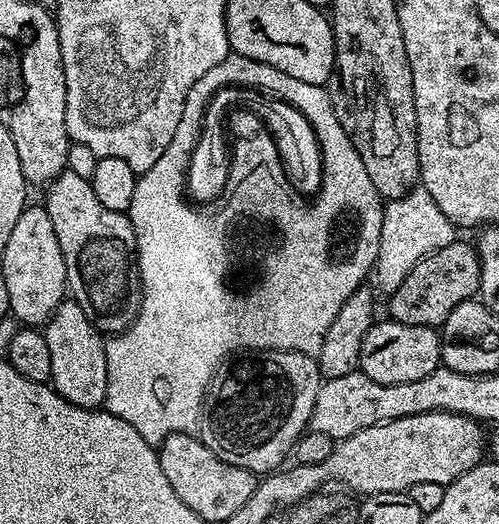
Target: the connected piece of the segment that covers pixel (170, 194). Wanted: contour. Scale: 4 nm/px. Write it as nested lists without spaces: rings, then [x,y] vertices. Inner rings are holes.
[[[233,53],[226,55],[220,65],[208,69],[208,73],[188,89],[188,97],[184,97],[184,113],[180,113],[180,125],[168,149],[164,149],[160,161],[156,161],[152,169],[138,175],[136,193],[132,193],[128,214],[136,237],[136,266],[142,300],[133,323],[125,331],[111,334],[105,340],[108,361],[105,410],[128,421],[128,425],[132,425],[132,429],[152,445],[164,442],[169,435],[193,432],[202,418],[206,390],[214,372],[228,357],[247,349],[299,351],[317,357],[320,345],[324,345],[324,333],[328,333],[328,325],[336,321],[340,305],[344,305],[350,294],[367,282],[369,271],[376,270],[377,290],[389,295],[400,287],[423,257],[455,242],[454,224],[440,212],[440,207],[426,189],[415,186],[404,197],[389,200],[384,207],[383,199],[370,199],[371,185],[364,161],[360,161],[360,153],[356,153],[356,145],[352,145],[348,133],[342,131],[336,109],[332,109],[330,92],[323,84],[300,81],[289,73],[280,73],[276,65],[264,65],[264,61]],[[238,87],[251,87],[251,92],[282,99],[286,103],[305,101],[306,114],[303,116],[312,125],[318,148],[322,151],[322,189],[309,201],[295,193],[288,184],[285,167],[273,140],[270,143],[242,143],[242,147],[238,147],[237,157],[231,158],[227,166],[226,187],[223,186],[218,201],[220,209],[205,215],[202,212],[205,210],[192,206],[188,198],[186,170],[202,136],[206,110],[215,95]],[[346,211],[360,217],[360,224],[367,229],[372,223],[370,213],[383,211],[378,225],[380,237],[376,239],[378,255],[375,264],[366,261],[365,246],[356,253],[349,253],[350,263],[330,263],[334,225]]]

